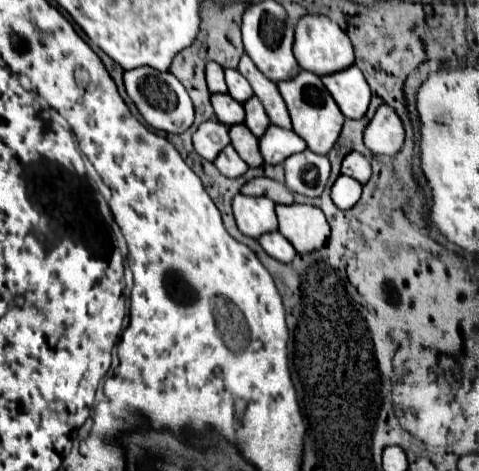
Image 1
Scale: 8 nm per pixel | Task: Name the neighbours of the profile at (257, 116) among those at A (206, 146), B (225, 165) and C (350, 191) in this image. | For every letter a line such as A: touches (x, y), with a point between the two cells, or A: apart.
A: apart
B: apart
C: apart

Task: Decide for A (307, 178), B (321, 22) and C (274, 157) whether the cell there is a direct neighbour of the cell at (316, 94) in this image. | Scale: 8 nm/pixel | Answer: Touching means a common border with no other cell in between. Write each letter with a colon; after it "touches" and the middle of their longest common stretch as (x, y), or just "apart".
A: touches (316, 152)
B: touches (311, 72)
C: touches (300, 137)

